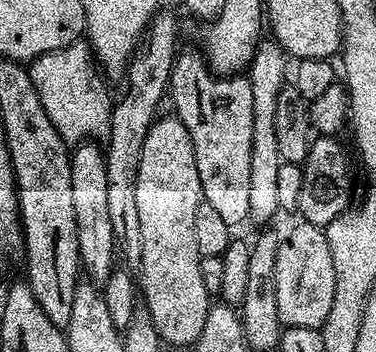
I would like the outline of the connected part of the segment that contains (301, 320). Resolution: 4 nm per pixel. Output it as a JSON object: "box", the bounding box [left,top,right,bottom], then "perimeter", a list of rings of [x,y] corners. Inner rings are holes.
{"box":[276,222,336,328],"perimeter":[[[299,222],[299,227],[290,231],[290,236],[283,238],[278,245],[276,257],[276,305],[280,309],[280,321],[286,327],[321,328],[322,322],[332,310],[332,297],[336,289],[336,269],[332,265],[332,249],[323,228],[311,223]]]}

